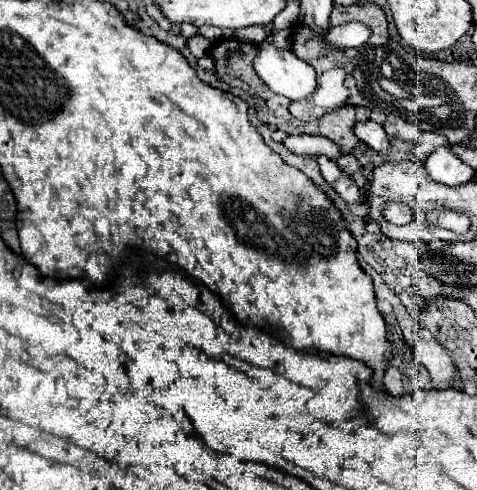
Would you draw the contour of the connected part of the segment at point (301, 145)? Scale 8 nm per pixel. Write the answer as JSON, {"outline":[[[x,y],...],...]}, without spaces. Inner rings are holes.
{"outline":[[[292,135],[292,137],[286,137],[284,139],[284,145],[292,151],[292,153],[298,153],[298,155],[326,155],[330,157],[332,161],[336,161],[342,153],[340,149],[336,147],[336,143],[324,139],[324,137],[318,137],[318,135]]]}

